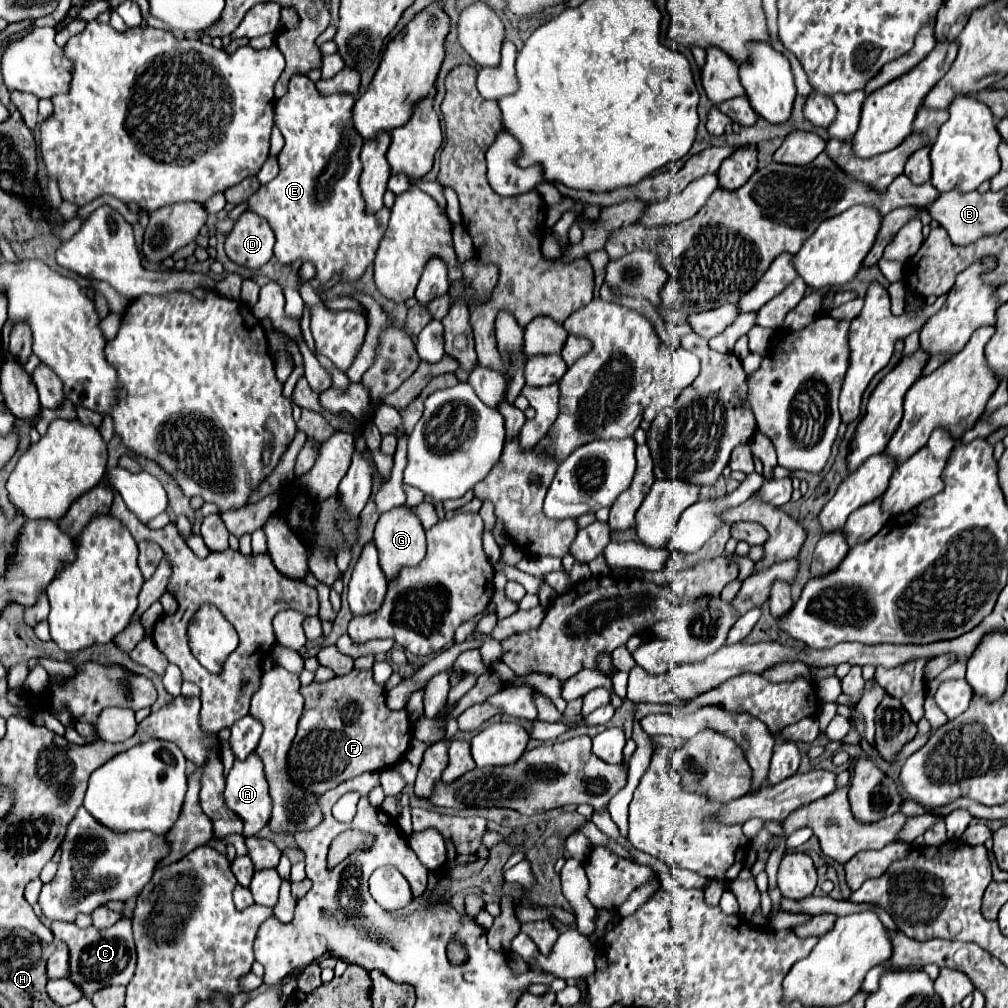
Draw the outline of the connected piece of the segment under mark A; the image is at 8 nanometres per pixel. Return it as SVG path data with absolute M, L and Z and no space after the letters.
M255 752L247 756L247 760L237 760L227 776L225 792L223 792L225 804L231 812L235 812L243 820L243 836L255 836L263 826L267 826L271 818L271 796L269 796L269 784L263 774L263 762Z

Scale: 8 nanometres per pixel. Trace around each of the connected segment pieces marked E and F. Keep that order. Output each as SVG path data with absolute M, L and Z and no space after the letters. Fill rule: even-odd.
M295 74L289 82L289 92L277 100L275 124L279 126L285 146L277 156L279 176L269 184L261 186L247 202L249 210L263 216L275 232L275 256L279 262L289 264L295 260L313 262L317 268L317 280L325 284L335 272L343 274L345 280L357 280L365 268L373 262L379 240L383 238L389 222L389 210L381 208L375 214L365 210L365 200L359 192L359 172L361 172L361 148L363 138L353 126L351 108L355 96L321 96L315 84L305 74Z
M353 668L347 676L303 686L301 694L305 698L305 710L289 750L289 774L303 788L323 794L363 772L389 768L405 756L413 740L407 710L393 712L387 708L385 686L373 680L371 670Z

